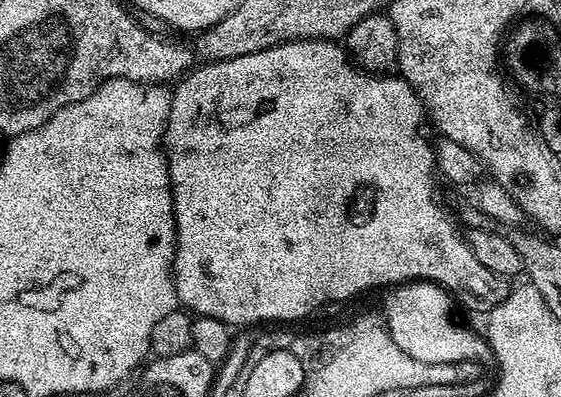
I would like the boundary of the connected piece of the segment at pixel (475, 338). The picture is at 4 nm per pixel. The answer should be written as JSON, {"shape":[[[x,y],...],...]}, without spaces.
{"shape":[[[429,281],[405,282],[391,288],[384,303],[383,318],[396,345],[422,363],[471,361],[483,367],[495,364],[490,343],[481,332],[473,333],[454,316],[454,301],[443,287]]]}

